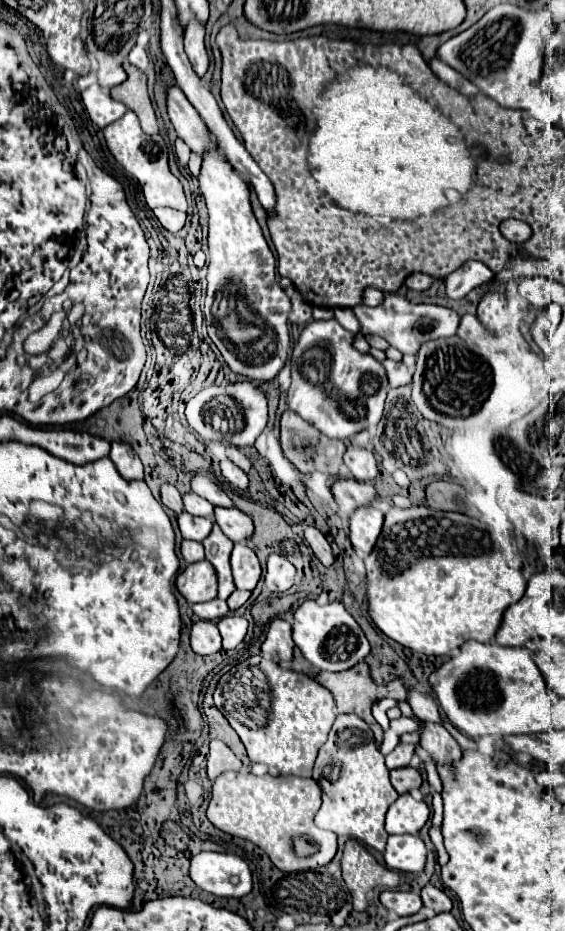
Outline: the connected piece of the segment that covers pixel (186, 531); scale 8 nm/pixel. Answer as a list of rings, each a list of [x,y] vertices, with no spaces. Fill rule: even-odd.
[[[182,511],[178,515],[178,527],[180,527],[180,533],[184,539],[194,539],[194,541],[202,541],[210,535],[212,531],[212,521],[206,519],[206,517],[194,517],[186,511]]]

